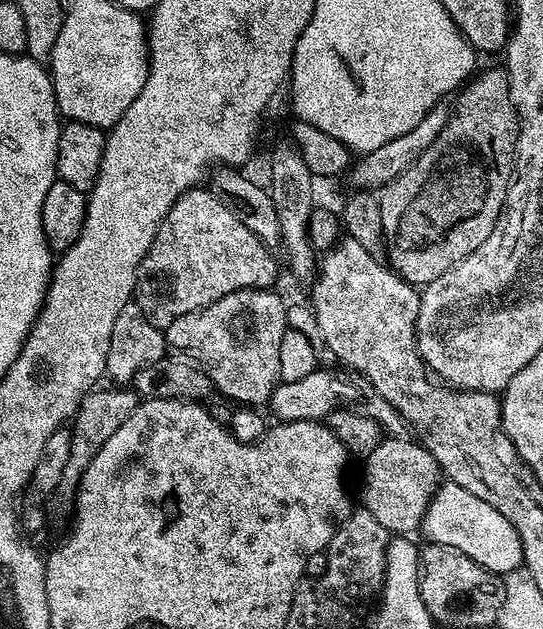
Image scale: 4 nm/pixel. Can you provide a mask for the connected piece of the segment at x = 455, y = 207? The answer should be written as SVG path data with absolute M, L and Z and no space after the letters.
M506 68L476 72L458 90L454 101L445 127L441 127L437 139L429 143L429 151L400 177L384 185L378 194L384 238L403 252L392 255L390 268L416 287L433 283L433 279L445 275L449 267L473 255L473 251L489 239L517 168L515 145L519 141L520 117L515 114L515 104L511 102Z

